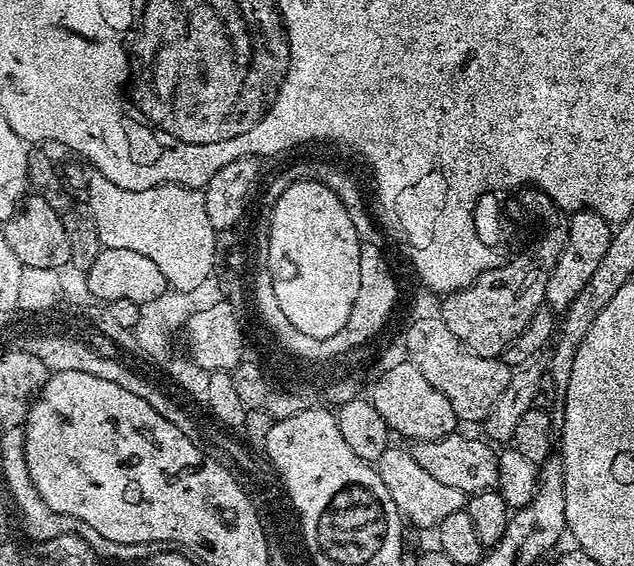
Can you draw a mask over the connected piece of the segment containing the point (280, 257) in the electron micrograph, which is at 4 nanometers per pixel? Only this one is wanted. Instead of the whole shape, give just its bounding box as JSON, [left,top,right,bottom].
[266,179,361,340]

